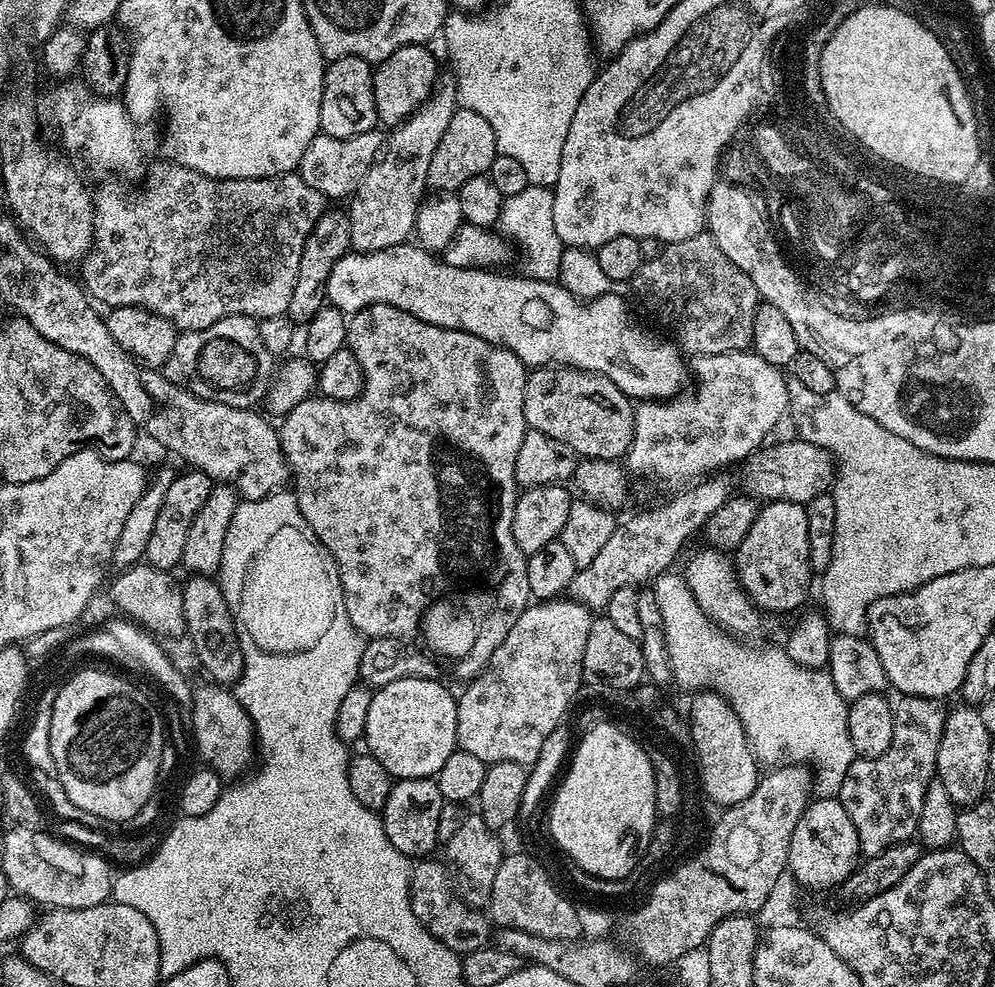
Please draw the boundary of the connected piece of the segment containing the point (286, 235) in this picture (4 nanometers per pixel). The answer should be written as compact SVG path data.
M175 162L163 163L156 164L149 170L148 177L145 178L137 196L127 196L116 184L104 184L100 189L95 189L92 205L94 210L92 248L78 265L81 276L79 279L82 281L84 291L97 305L108 304L109 309L134 306L157 312L180 332L206 330L206 326L214 326L214 322L227 316L250 316L259 321L262 318L285 315L290 306L290 294L294 294L294 278L298 278L298 262L302 262L302 250L306 246L306 238L310 230L314 230L314 222L318 222L318 218L326 211L326 197L318 190L314 190L314 186L306 186L306 182L299 174L219 180L210 178L206 174L198 174Z

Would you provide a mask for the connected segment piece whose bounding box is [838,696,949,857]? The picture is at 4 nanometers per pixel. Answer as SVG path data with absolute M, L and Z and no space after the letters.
M900 696L892 710L894 738L890 738L890 750L873 760L857 758L846 770L838 799L846 814L850 814L854 830L858 830L860 851L865 857L882 854L882 850L916 836L922 798L926 798L926 790L936 776L938 746L949 713L944 706L944 700Z

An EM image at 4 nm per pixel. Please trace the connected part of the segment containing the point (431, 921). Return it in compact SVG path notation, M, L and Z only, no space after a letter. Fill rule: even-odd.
M420 858L411 865L412 877L410 878L410 906L414 910L414 918L426 926L426 930L445 949L459 954L467 954L479 948L489 947L490 937L494 928L489 917L483 911L463 904L456 895L447 867L440 864L436 858Z

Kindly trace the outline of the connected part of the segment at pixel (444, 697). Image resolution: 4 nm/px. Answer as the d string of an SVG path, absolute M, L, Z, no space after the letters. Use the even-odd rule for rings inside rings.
M406 677L373 691L370 714L366 714L363 743L396 780L435 777L442 770L446 758L457 751L458 700L440 683L439 679Z

